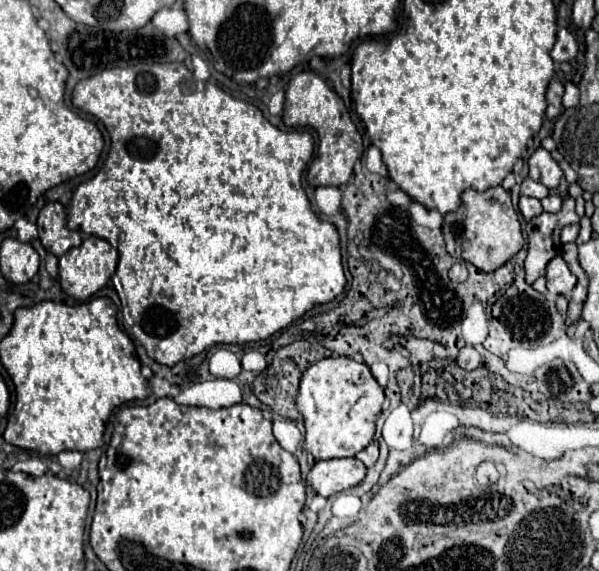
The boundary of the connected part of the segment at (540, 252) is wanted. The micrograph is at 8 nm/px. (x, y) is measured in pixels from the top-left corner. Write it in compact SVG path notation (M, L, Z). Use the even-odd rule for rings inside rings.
M566 198L560 212L542 212L526 224L528 252L524 258L524 270L528 284L534 284L534 280L544 276L546 264L560 252L560 230L578 220L580 218L574 210L574 198Z

